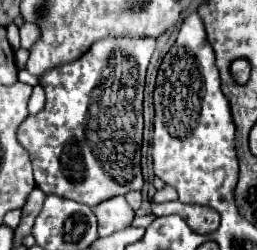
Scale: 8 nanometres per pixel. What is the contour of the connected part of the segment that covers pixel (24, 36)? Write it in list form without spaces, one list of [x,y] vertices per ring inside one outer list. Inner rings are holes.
[[[24,23],[20,27],[20,39],[22,39],[24,49],[30,49],[38,37],[40,37],[40,29],[36,23]]]

